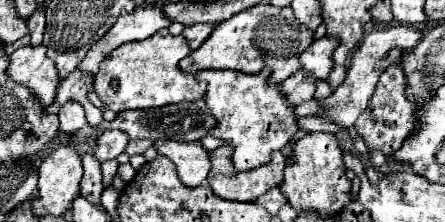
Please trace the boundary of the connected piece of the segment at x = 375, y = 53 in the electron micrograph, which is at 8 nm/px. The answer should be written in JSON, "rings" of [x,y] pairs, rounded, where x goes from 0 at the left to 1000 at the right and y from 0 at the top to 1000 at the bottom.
{"rings":[[[892,113],[892,122],[874,122],[874,131],[856,131],[856,140],[834,140],[816,176],[807,221],[789,248],[789,293],[784,293],[780,356],[771,365],[771,383],[762,383],[744,437],[717,455],[717,473],[726,482],[726,527],[762,554],[775,581],[793,572],[798,536],[829,473],[829,446],[834,446],[834,428],[852,374],[856,329],[865,311],[874,311],[883,284],[901,284],[906,248],[928,230],[928,212],[937,212],[942,176],[951,176],[951,149],[919,122],[919,113]]]}

